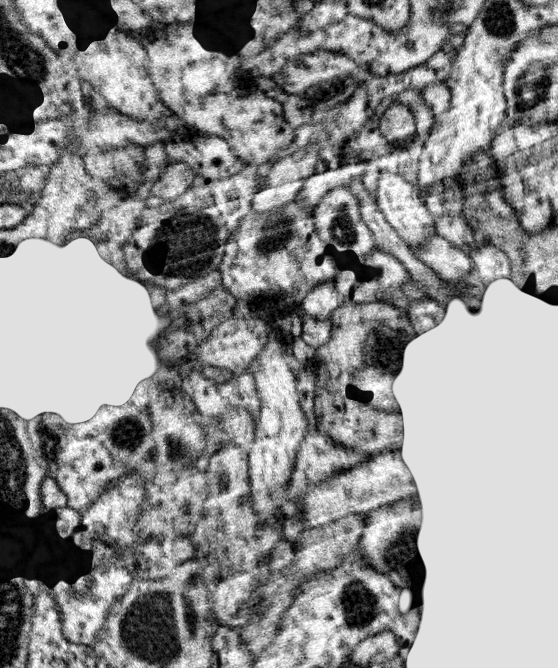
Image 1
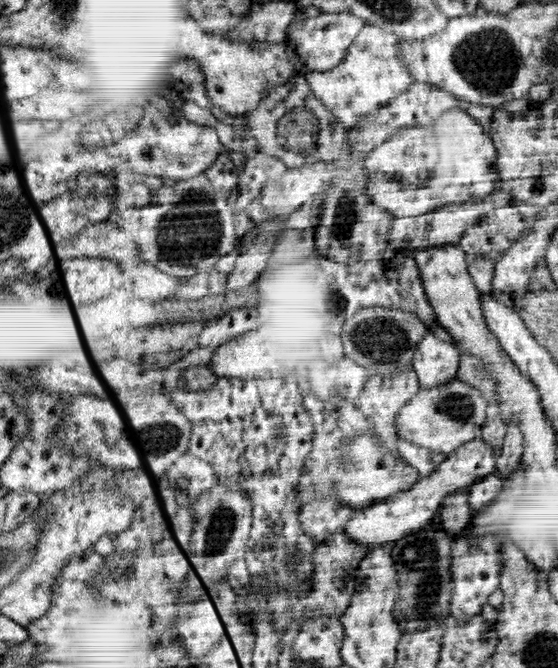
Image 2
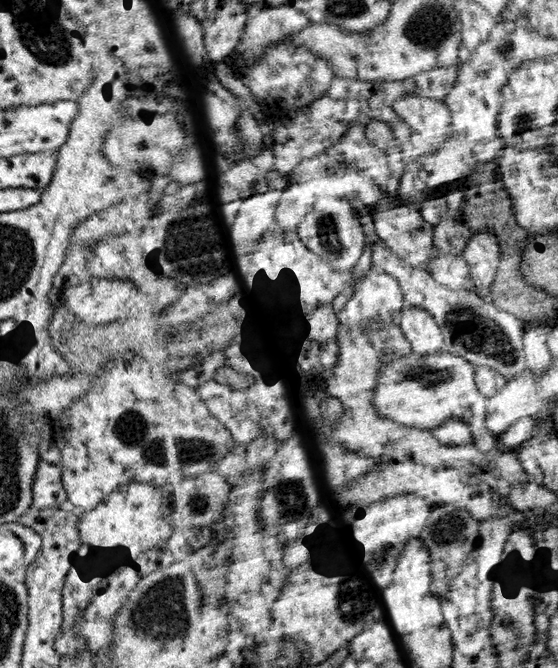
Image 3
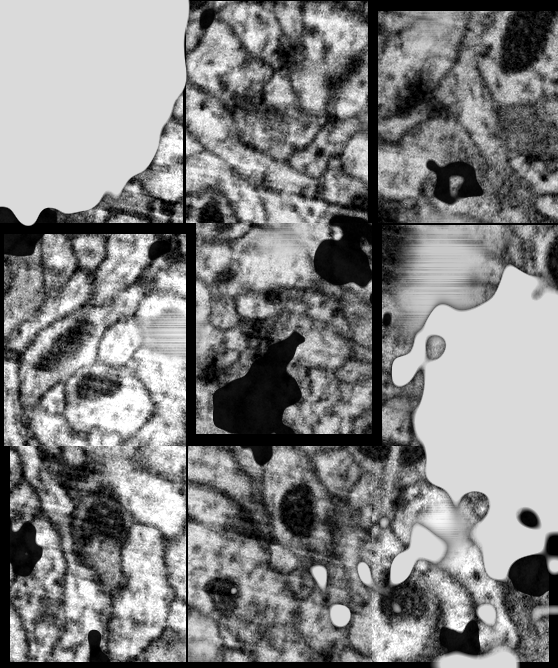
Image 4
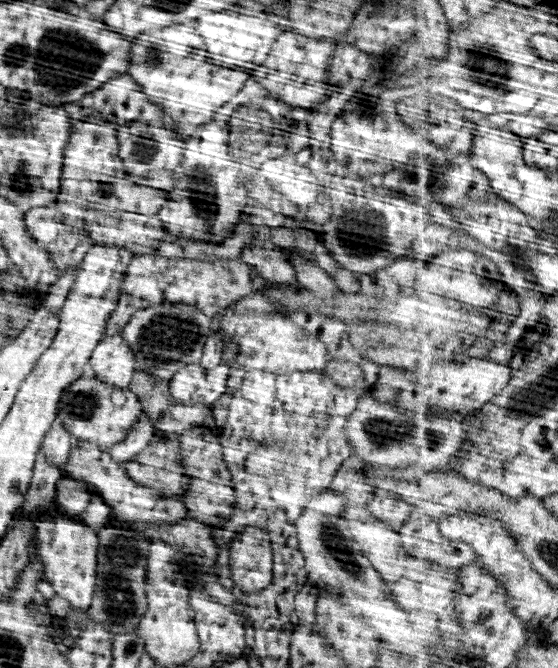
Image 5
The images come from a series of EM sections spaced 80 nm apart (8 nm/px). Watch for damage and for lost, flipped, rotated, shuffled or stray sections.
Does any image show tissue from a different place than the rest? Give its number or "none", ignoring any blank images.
none

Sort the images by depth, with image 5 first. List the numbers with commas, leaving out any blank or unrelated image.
5, 2, 4, 3, 1

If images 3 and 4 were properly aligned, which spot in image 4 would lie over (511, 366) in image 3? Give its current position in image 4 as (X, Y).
(34, 378)

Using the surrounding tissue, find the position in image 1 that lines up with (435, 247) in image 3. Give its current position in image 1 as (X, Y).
(445, 247)

